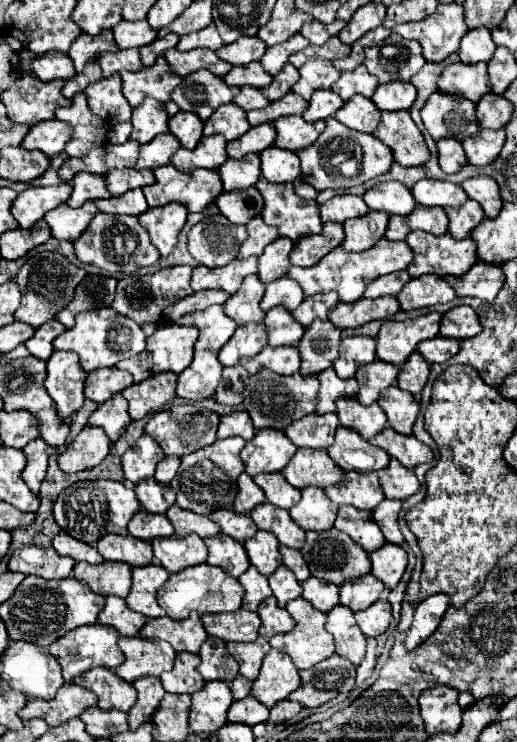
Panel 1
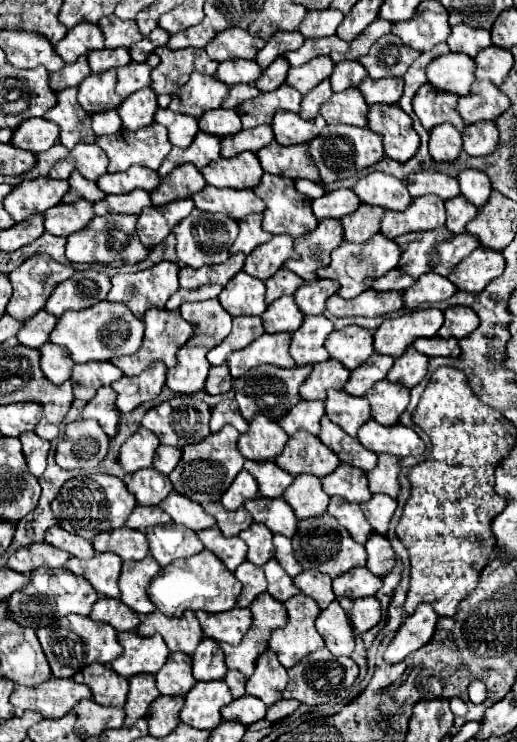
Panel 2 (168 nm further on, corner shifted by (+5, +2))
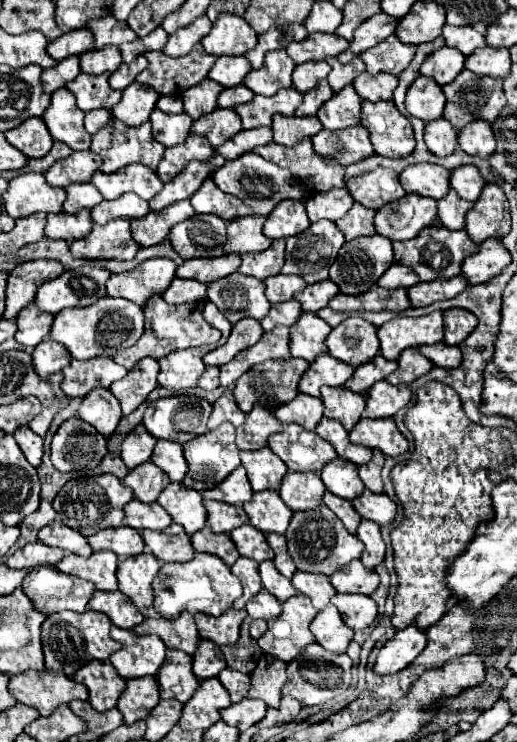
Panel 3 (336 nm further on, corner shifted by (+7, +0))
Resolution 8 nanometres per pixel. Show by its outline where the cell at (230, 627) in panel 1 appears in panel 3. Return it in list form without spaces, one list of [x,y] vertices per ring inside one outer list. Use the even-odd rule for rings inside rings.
[[[230,608],[218,618],[212,618],[206,614],[196,614],[194,618],[196,618],[200,638],[212,640],[214,644],[224,646],[224,644],[234,644],[238,640],[240,624],[246,618],[246,612]]]

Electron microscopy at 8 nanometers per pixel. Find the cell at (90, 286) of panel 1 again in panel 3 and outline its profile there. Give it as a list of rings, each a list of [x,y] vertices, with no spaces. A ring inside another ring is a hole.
[[[94,266],[66,270],[62,276],[48,280],[38,288],[34,304],[48,314],[58,314],[64,308],[90,306],[106,296],[108,278],[108,270]]]

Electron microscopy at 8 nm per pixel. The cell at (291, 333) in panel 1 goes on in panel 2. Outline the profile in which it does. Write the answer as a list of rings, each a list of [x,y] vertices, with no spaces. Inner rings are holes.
[[[282,296],[276,302],[272,302],[260,318],[264,322],[264,330],[274,334],[274,332],[296,332],[302,324],[304,314],[300,314],[300,308],[296,308],[292,296]]]

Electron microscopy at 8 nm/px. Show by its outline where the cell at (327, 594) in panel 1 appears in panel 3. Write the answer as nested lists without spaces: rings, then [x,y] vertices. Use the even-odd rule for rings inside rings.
[[[296,572],[292,578],[292,584],[298,592],[306,594],[312,600],[314,608],[318,608],[318,610],[322,610],[336,594],[328,576],[318,576],[318,574],[310,574],[310,572]]]

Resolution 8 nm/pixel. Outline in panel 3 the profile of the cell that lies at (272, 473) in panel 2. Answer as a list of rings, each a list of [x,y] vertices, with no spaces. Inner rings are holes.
[[[262,448],[258,452],[240,452],[240,458],[254,492],[278,490],[284,476],[288,474],[286,464],[282,464],[282,460],[278,460],[270,448]]]

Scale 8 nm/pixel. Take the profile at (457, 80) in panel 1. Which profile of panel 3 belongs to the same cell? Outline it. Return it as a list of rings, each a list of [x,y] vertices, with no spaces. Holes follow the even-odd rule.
[[[440,48],[436,52],[432,52],[420,66],[420,74],[428,76],[432,80],[436,80],[440,86],[450,84],[464,68],[466,56],[462,56],[462,52],[454,50],[454,48]]]

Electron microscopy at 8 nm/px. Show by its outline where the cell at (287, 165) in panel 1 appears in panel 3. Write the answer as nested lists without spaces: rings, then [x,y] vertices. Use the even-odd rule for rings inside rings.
[[[302,140],[302,144],[290,148],[270,142],[254,148],[254,152],[280,168],[288,168],[314,192],[326,192],[334,186],[344,186],[344,168],[338,168],[338,164],[322,164],[322,160],[314,156],[310,140]]]

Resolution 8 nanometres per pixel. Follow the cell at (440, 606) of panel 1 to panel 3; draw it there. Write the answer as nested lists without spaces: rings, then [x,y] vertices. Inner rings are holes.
[[[416,624],[398,630],[396,636],[380,648],[374,664],[374,672],[394,674],[406,668],[416,660],[416,656],[424,650],[424,646],[426,646],[426,632]]]

